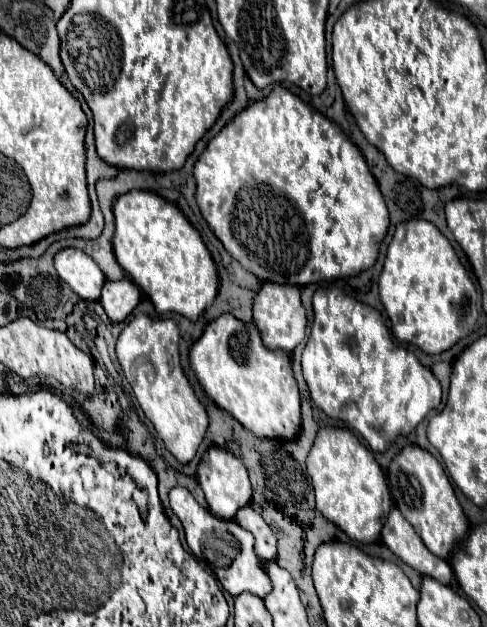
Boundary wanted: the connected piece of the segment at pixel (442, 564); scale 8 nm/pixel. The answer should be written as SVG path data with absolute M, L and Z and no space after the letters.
M395 507L391 509L391 513L385 521L385 527L381 531L381 539L411 569L419 571L421 575L429 575L443 585L449 585L449 581L453 577L451 565L445 559L435 557L423 545L423 541L419 541L419 535L411 529L411 525L405 521L405 517L399 513L399 509L395 509Z

